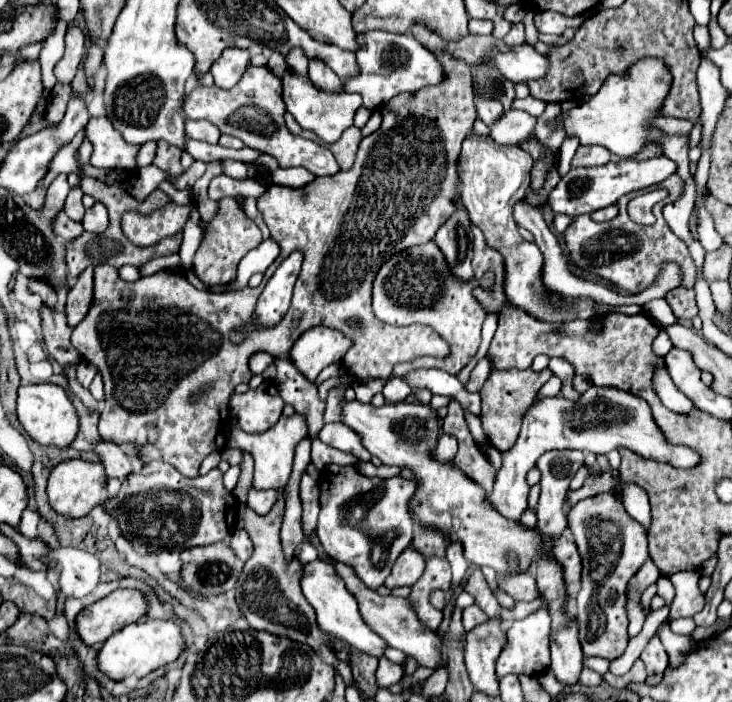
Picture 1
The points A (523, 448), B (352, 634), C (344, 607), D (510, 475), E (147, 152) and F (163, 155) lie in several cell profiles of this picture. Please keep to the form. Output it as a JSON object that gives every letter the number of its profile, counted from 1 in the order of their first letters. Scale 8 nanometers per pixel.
{"A":1,"B":2,"C":2,"D":1,"E":3,"F":4}

